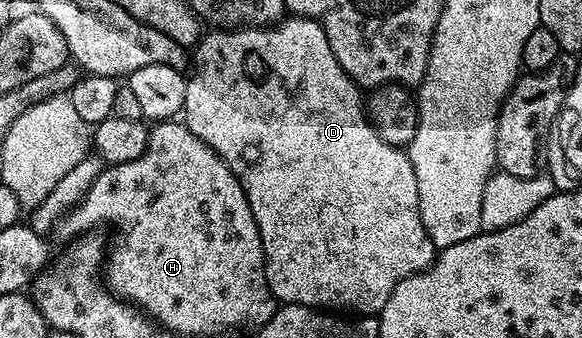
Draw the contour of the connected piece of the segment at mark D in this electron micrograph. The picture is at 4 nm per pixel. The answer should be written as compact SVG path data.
M286 16L281 22L267 27L210 28L207 31L199 37L197 46L192 50L182 114L186 127L200 136L208 148L215 150L228 168L232 168L244 188L244 196L248 196L252 216L260 228L262 251L266 257L266 283L271 294L282 304L329 308L334 312L353 312L358 316L377 315L384 304L388 304L388 296L392 296L400 280L427 270L436 257L436 247L424 228L424 220L420 220L420 196L409 153L403 147L388 144L388 140L380 136L370 120L363 91L358 83L351 80L348 72L340 68L340 60L332 56L332 44L328 44L328 36L324 36L324 28L319 22L301 16Z

